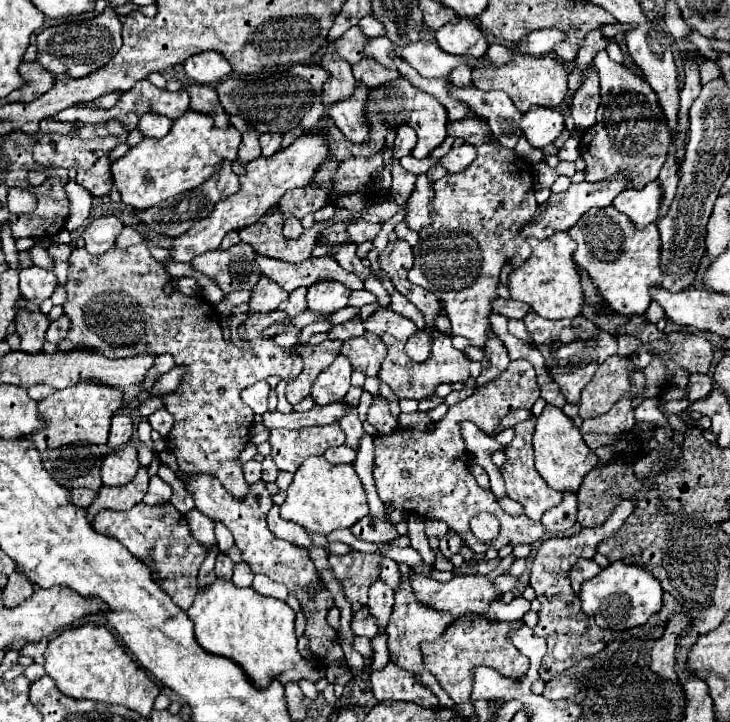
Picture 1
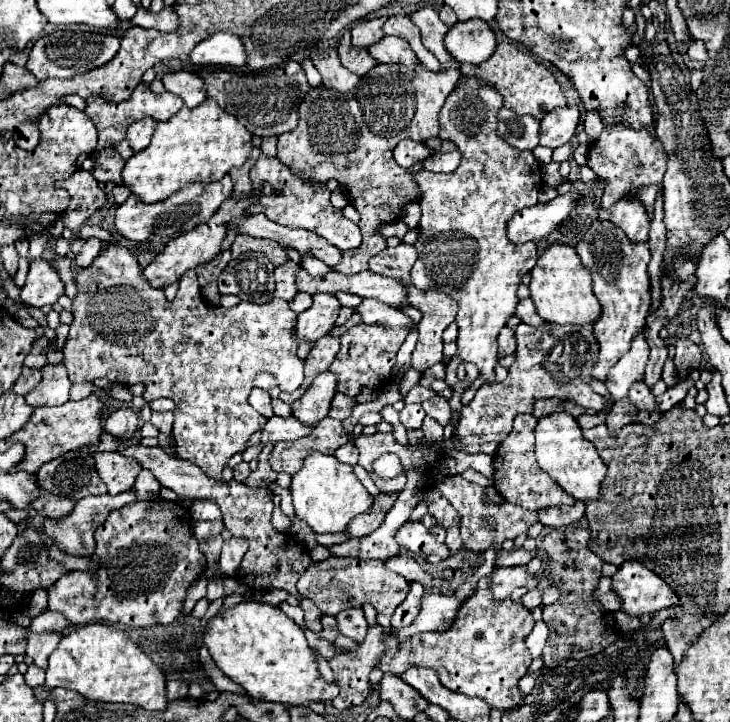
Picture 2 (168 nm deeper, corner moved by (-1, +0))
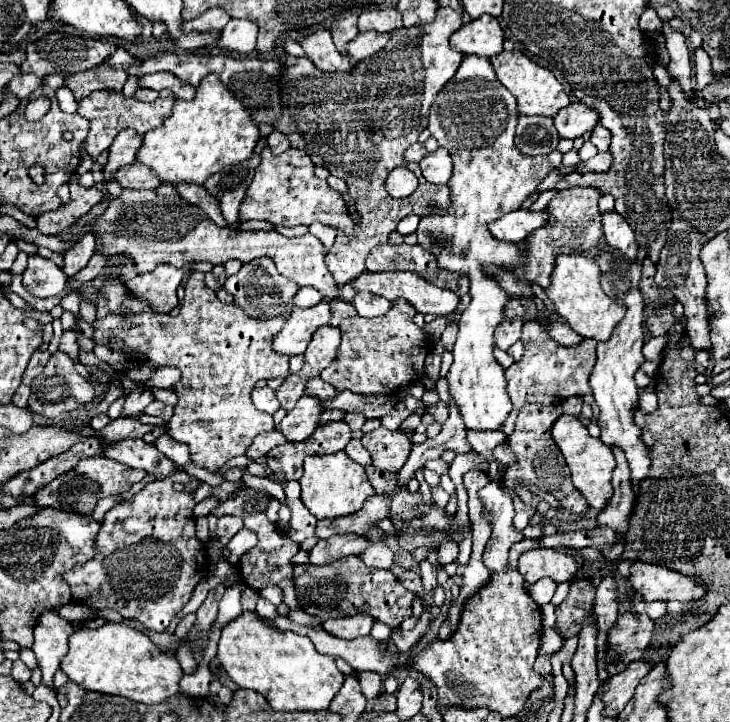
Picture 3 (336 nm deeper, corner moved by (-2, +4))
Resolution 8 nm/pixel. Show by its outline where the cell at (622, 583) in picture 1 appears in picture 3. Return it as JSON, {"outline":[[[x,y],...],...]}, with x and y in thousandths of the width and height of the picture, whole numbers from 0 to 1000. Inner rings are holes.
{"outline":[[[870,777],[862,788],[862,810],[867,819],[878,821],[884,832],[955,832],[963,827],[966,813],[947,805],[947,799],[936,799],[922,794],[919,788],[908,788],[905,783],[892,783],[881,777]]]}

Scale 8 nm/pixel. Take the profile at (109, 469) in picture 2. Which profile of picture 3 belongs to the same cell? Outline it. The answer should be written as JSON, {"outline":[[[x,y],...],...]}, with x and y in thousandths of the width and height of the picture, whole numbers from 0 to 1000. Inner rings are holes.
{"outline":[[[147,633],[114,636],[114,639],[108,639],[108,644],[103,650],[138,672],[138,688],[171,683],[179,677],[182,669],[193,666],[201,658],[190,650],[179,650],[168,641],[152,639]]]}

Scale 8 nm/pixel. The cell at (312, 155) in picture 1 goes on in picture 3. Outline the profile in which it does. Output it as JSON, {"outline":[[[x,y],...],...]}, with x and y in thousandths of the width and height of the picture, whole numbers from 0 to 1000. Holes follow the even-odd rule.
{"outline":[[[221,364],[207,378],[190,378],[179,389],[174,389],[174,400],[196,411],[212,431],[232,434],[242,422],[242,398],[251,386],[251,381],[259,375],[259,367],[237,370],[229,364]]]}

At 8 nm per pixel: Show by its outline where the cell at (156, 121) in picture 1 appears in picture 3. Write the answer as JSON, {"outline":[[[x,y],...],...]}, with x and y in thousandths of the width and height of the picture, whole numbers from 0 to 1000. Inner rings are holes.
{"outline":[[[168,179],[158,190],[155,201],[149,204],[149,223],[141,231],[144,251],[152,251],[158,234],[163,234],[166,229],[182,226],[185,217],[188,217],[188,209],[193,206],[193,201],[196,201],[196,190],[185,179]]]}

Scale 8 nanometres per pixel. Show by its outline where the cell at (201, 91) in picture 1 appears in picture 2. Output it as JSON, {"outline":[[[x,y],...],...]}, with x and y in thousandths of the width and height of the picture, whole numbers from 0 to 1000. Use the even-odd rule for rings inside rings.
{"outline":[[[236,98],[236,101],[225,101],[219,109],[227,120],[230,129],[244,132],[247,137],[252,137],[252,143],[258,148],[268,148],[277,140],[282,140],[282,123],[274,107],[268,107],[260,98]]]}

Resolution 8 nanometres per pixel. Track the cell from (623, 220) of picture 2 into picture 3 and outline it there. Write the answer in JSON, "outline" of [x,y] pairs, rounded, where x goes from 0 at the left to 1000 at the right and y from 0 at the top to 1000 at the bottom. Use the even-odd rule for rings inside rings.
{"outline":[[[837,292],[837,295],[823,298],[823,309],[826,309],[826,323],[829,323],[832,339],[851,345],[853,353],[867,361],[873,356],[875,342],[870,334],[870,323],[859,312],[859,306],[845,292]]]}

